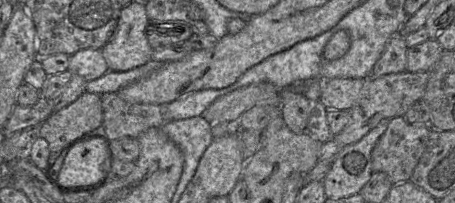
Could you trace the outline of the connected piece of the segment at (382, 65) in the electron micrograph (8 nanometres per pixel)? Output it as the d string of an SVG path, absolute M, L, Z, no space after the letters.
M397 32L387 41L383 53L373 68L371 77L380 77L390 73L405 72L406 65L406 40L400 32Z

